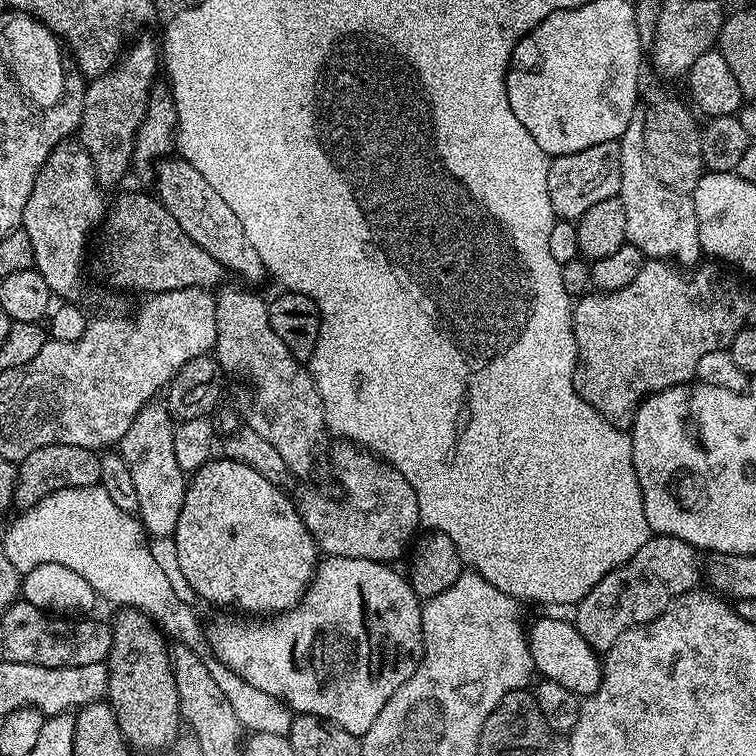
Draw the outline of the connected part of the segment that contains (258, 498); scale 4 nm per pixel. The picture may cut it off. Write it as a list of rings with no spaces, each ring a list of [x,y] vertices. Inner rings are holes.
[[[227,458],[207,460],[198,471],[191,473],[184,490],[182,514],[178,514],[178,526],[174,533],[174,539],[183,576],[190,582],[190,586],[193,587],[201,601],[204,599],[209,600],[212,604],[221,604],[224,608],[237,608],[240,611],[237,613],[240,614],[279,614],[291,608],[304,595],[305,588],[308,587],[312,577],[316,574],[318,549],[310,530],[306,530],[306,526],[302,522],[297,501],[293,497],[291,500],[284,491],[285,489],[281,485],[262,478],[262,474],[258,474],[258,470],[250,470],[250,466]]]

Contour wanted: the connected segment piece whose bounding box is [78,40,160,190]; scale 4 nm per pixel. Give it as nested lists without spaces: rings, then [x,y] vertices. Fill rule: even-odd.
[[[140,40],[137,44],[129,43],[123,49],[119,60],[113,64],[110,71],[102,76],[93,76],[87,81],[84,89],[84,105],[82,106],[82,118],[78,129],[78,143],[90,154],[96,181],[101,189],[109,190],[115,184],[120,184],[124,180],[124,175],[128,172],[128,167],[133,167],[134,161],[132,152],[136,148],[136,134],[140,129],[140,123],[144,120],[144,115],[148,109],[148,101],[153,95],[152,75],[158,72],[160,56],[158,44],[152,40]]]

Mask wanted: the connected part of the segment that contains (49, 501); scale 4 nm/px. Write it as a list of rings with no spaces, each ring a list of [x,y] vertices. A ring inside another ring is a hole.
[[[100,484],[58,490],[18,515],[9,526],[2,544],[2,551],[17,572],[29,572],[43,562],[55,562],[77,571],[90,583],[97,597],[120,604],[116,606],[141,610],[155,620],[173,643],[186,645],[201,657],[245,731],[287,735],[291,709],[272,694],[255,689],[217,659],[207,631],[204,632],[198,620],[196,608],[181,601],[157,565],[143,524],[133,513],[118,508]]]

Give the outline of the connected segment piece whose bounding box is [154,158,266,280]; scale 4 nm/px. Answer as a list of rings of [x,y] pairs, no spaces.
[[[165,158],[155,165],[154,192],[162,206],[174,214],[174,222],[178,222],[178,226],[182,226],[182,230],[186,230],[186,234],[206,250],[206,254],[218,258],[229,273],[234,272],[246,280],[265,279],[262,258],[258,258],[258,250],[254,250],[250,238],[246,238],[246,230],[242,230],[242,222],[238,222],[234,210],[226,206],[225,200],[211,188],[206,178],[202,178],[202,174],[198,174],[198,170],[194,170],[194,166],[190,166],[190,162],[182,158],[172,159]]]

